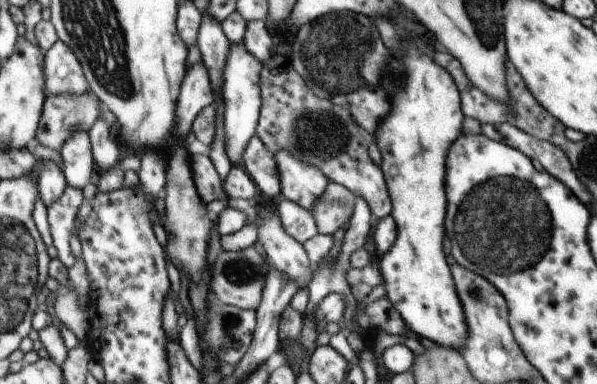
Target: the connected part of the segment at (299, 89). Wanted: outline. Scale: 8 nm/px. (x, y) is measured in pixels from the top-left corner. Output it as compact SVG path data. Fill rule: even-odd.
M273 54L264 63L260 101L256 136L269 153L275 155L279 150L286 150L291 156L296 155L297 159L319 168L330 181L346 187L356 197L362 197L374 217L382 220L390 215L393 203L386 191L386 179L369 157L372 135L366 131L358 133L358 125L344 107L316 97L293 69L290 59Z

